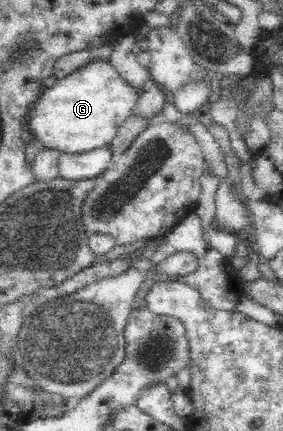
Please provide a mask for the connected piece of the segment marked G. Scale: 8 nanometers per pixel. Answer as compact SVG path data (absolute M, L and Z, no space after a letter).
M94 59L86 63L86 66L77 68L72 74L58 79L52 87L45 88L30 108L26 118L29 120L33 137L36 138L34 142L41 147L55 148L61 153L68 154L88 152L109 144L123 122L132 115L132 108L139 96L140 93L119 75L109 60Z

